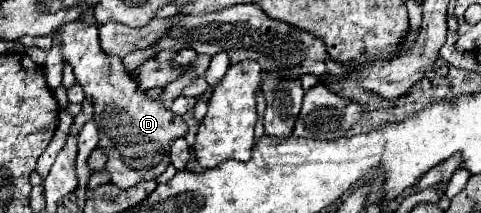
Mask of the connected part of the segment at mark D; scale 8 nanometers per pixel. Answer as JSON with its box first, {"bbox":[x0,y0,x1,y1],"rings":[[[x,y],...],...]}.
{"bbox":[56,20,188,188],"rings":[[[84,20],[68,22],[60,26],[56,32],[60,38],[60,48],[62,48],[62,60],[74,68],[78,84],[84,88],[86,98],[94,102],[94,122],[100,130],[100,148],[108,154],[108,166],[106,170],[112,174],[112,184],[120,188],[134,186],[142,180],[154,180],[158,178],[170,164],[170,148],[176,138],[182,138],[188,134],[188,126],[182,120],[182,116],[176,116],[172,110],[164,108],[160,98],[150,98],[146,96],[132,78],[128,78],[128,72],[122,64],[120,58],[112,58],[100,50],[98,42],[98,26],[96,24],[86,24]]]}

